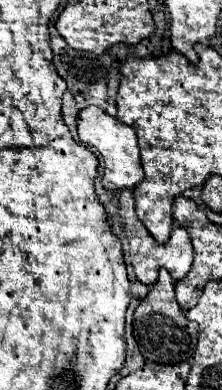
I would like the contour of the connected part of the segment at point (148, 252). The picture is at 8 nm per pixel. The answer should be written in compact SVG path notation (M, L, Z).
M122 190L118 200L120 200L120 218L122 218L123 232L129 242L130 258L132 258L132 266L137 279L142 284L150 286L156 282L158 268L166 268L174 280L182 280L190 272L190 266L192 266L192 244L190 244L188 232L184 228L176 228L166 244L156 244L156 240L148 234L148 230L142 226L142 222L136 216L132 190Z

